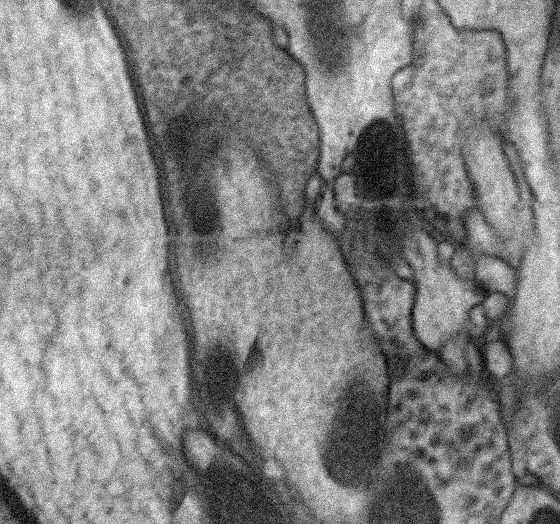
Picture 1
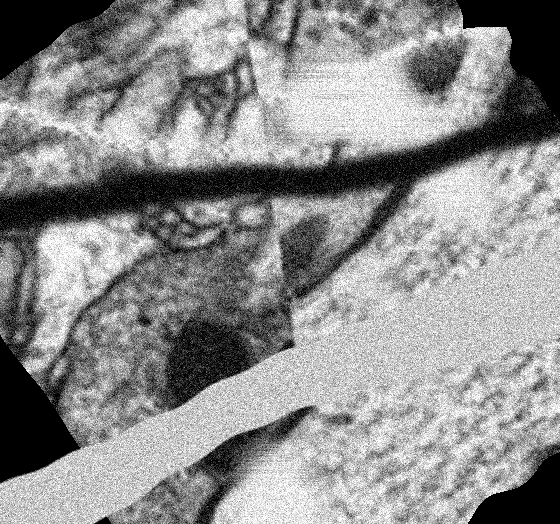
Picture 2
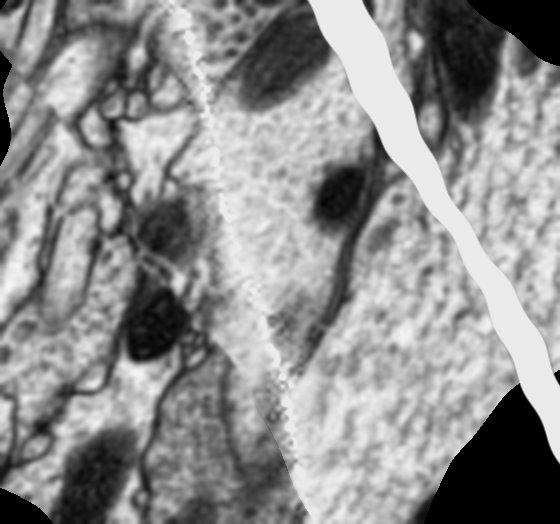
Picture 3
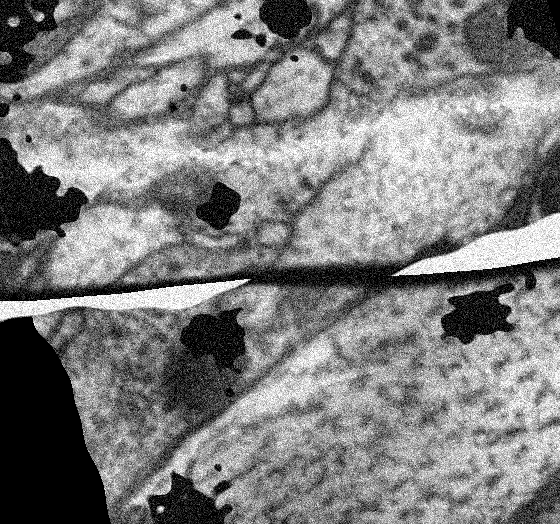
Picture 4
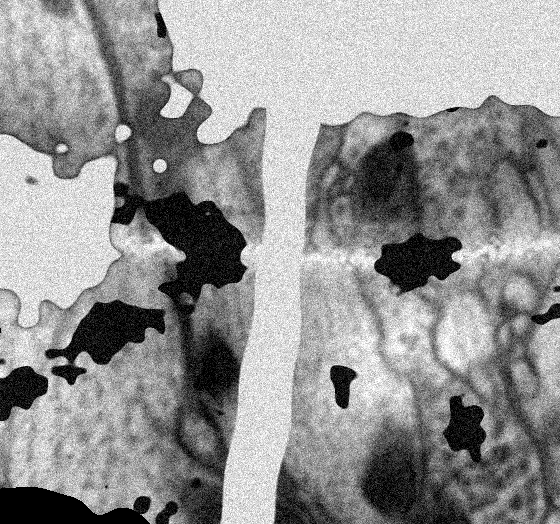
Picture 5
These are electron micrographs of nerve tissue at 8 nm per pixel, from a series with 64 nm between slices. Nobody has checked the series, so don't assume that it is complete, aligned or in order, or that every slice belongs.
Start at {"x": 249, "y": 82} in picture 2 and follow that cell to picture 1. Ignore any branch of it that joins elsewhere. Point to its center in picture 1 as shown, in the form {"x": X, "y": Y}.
{"x": 499, "y": 364}

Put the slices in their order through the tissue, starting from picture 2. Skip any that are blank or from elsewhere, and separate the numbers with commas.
2, 4, 5, 1, 3

